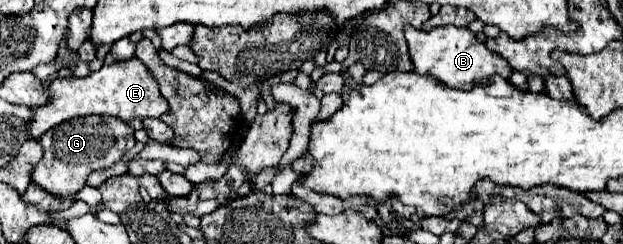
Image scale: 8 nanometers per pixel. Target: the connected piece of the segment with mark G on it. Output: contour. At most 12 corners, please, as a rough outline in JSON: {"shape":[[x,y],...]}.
{"shape":[[116,117],[70,119],[40,137],[32,183],[70,197],[136,145]]}

